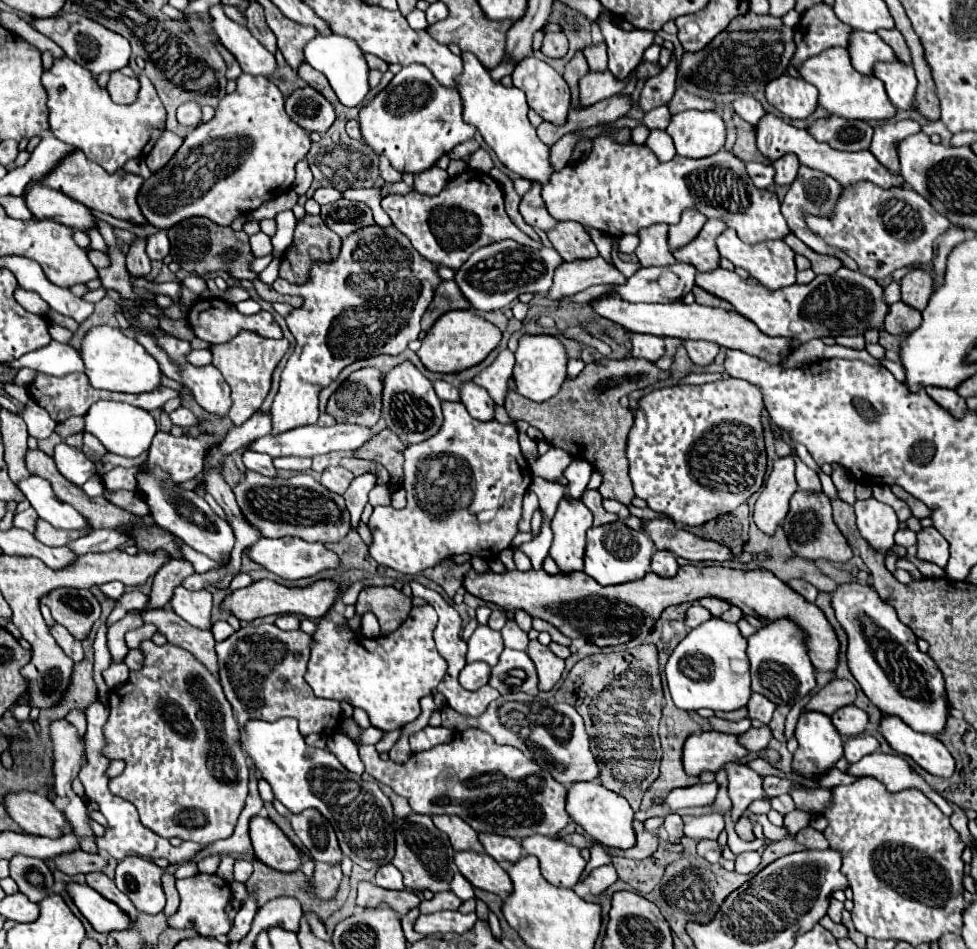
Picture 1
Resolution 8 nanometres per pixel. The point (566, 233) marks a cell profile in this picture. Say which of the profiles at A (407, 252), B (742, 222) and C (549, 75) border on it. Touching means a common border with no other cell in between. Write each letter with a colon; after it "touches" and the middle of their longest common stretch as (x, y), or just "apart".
A: apart
B: touches (573, 221)
C: apart

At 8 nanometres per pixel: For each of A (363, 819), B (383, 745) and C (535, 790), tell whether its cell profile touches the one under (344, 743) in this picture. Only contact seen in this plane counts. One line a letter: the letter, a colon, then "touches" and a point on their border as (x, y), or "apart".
A: touches (340, 762)
B: apart
C: touches (360, 757)

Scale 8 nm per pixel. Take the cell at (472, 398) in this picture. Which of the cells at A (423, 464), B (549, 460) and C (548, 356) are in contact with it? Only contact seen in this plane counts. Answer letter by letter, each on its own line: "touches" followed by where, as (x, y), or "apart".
A: touches (472, 416)
B: apart
C: apart

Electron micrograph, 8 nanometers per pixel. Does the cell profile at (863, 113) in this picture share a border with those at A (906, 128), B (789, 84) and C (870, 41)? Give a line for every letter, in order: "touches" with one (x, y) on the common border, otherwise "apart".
A: touches (882, 120)
B: touches (812, 85)
C: touches (852, 64)

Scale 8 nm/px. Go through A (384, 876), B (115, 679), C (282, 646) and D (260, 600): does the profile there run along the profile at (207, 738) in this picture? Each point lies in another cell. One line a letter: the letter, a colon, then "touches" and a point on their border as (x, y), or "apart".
A: apart
B: touches (123, 683)
C: touches (228, 701)
D: apart

